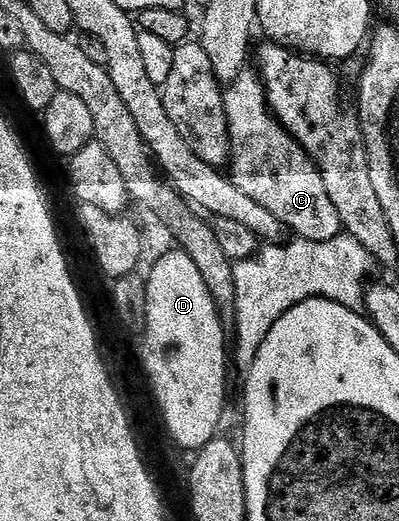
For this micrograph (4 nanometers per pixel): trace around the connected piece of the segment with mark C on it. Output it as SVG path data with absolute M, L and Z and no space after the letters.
M245 69L223 88L224 112L228 122L230 178L246 197L270 209L279 223L297 239L330 241L342 234L338 209L326 193L322 173L311 156L304 152L296 138L285 131L276 116L268 110L260 76Z

